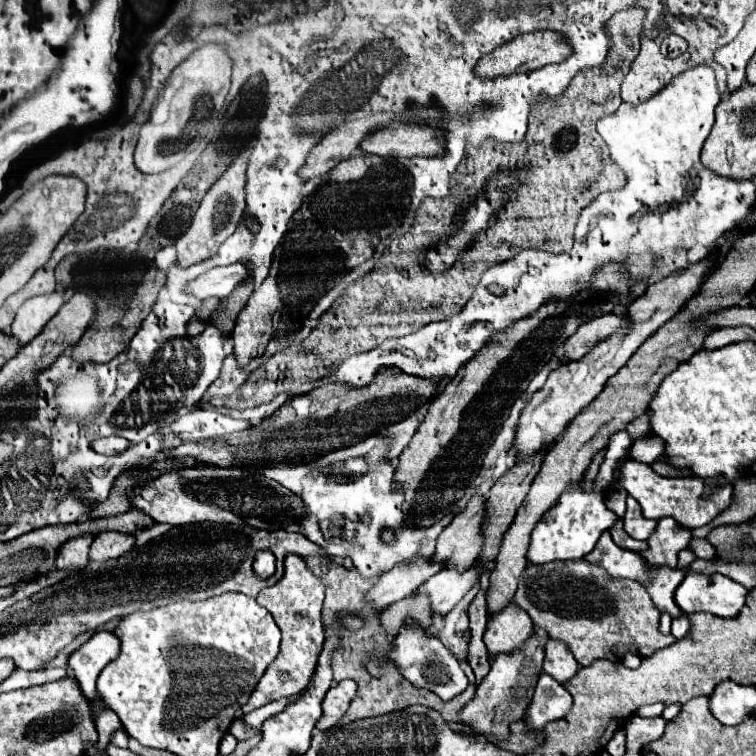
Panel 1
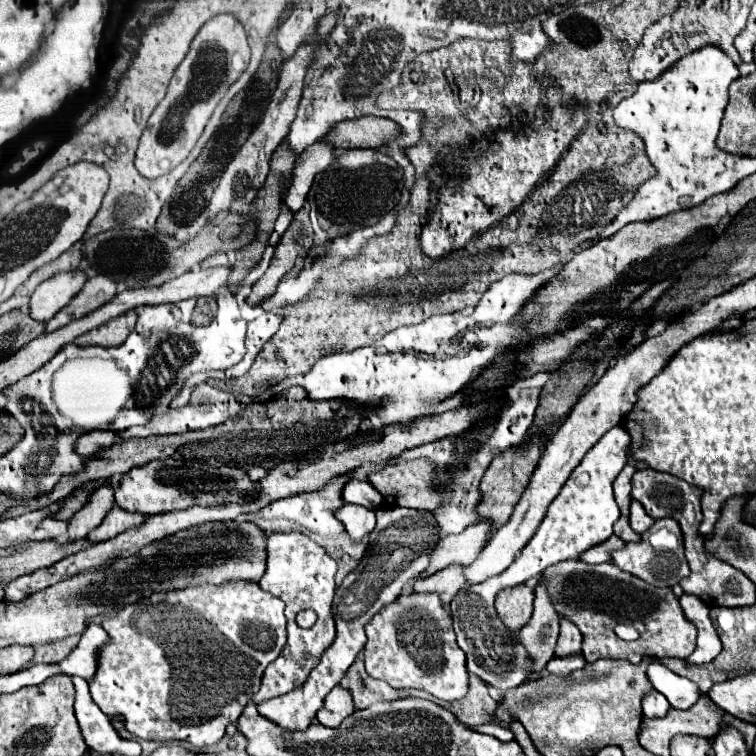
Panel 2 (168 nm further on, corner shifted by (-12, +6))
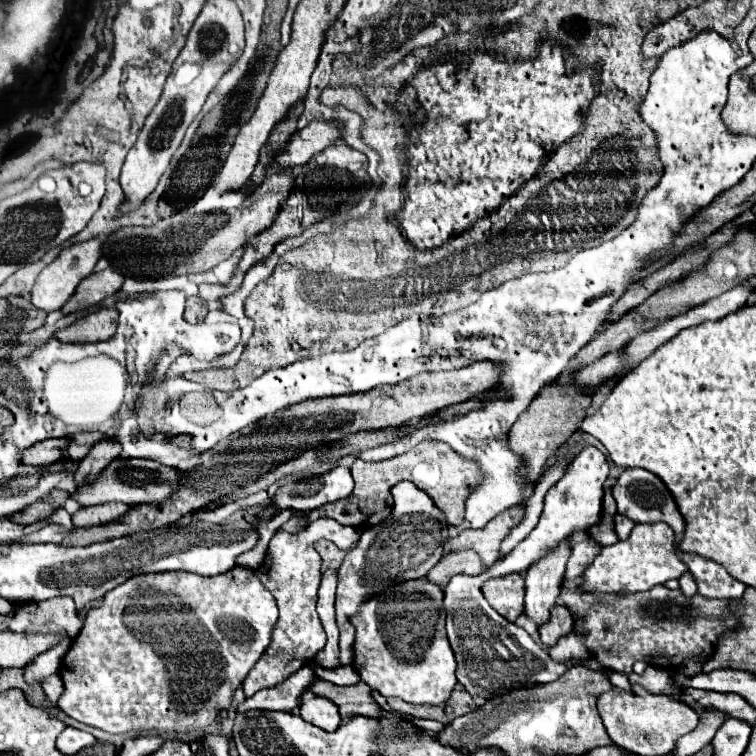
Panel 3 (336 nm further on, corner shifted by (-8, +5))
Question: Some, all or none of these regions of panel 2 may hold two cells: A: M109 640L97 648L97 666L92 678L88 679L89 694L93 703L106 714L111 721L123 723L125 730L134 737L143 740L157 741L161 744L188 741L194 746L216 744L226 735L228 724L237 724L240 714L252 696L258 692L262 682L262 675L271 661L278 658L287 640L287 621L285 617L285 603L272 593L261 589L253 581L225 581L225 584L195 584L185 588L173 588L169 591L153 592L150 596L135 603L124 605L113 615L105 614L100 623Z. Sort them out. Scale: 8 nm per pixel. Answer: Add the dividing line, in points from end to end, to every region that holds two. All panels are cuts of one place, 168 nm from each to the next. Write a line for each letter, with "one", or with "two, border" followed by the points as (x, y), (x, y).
A: one

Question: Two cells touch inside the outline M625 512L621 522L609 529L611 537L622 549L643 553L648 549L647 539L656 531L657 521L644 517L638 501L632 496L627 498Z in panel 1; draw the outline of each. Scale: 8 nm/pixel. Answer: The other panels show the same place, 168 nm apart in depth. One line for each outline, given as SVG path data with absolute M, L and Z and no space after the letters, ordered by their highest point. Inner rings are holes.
M629 496L627 498L627 509L625 511L623 522L624 530L633 539L647 540L656 531L657 521L647 519L642 513L642 509L636 499Z
M623 522L615 523L609 530L616 545L619 545L622 549L634 551L635 553L643 553L648 549L648 541L630 537L630 535L626 533L626 530L624 530Z

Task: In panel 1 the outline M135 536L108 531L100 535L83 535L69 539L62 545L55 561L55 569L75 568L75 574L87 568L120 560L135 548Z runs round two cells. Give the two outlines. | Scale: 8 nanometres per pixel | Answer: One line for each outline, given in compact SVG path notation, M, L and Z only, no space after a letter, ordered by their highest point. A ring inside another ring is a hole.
M108 531L96 535L89 549L89 560L92 566L107 564L107 561L120 560L135 548L135 536Z
M83 535L69 539L62 545L55 561L55 569L67 570L75 568L75 574L83 573L91 567L89 549L95 536Z

